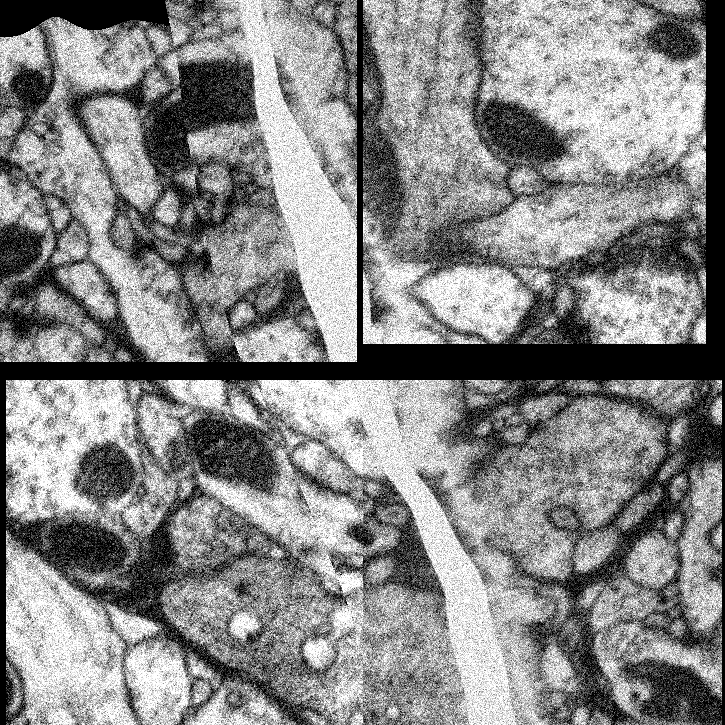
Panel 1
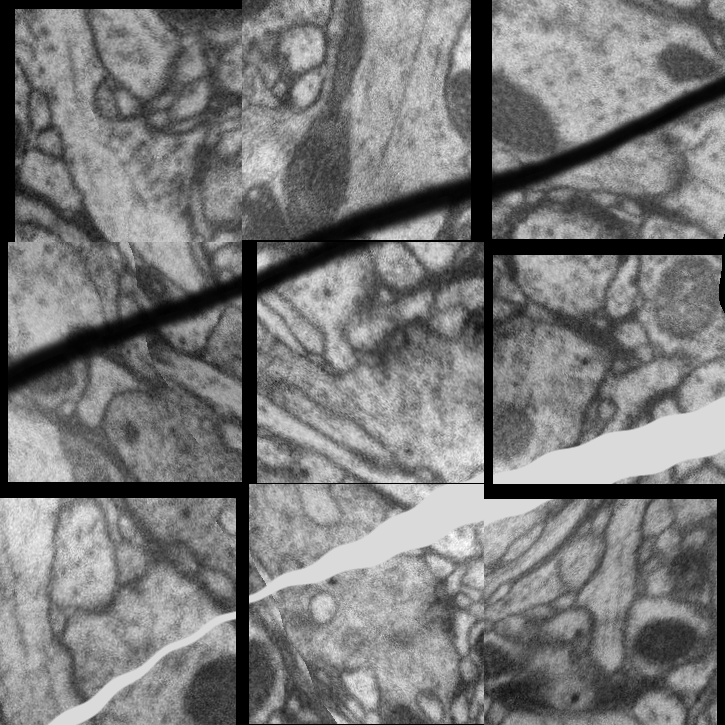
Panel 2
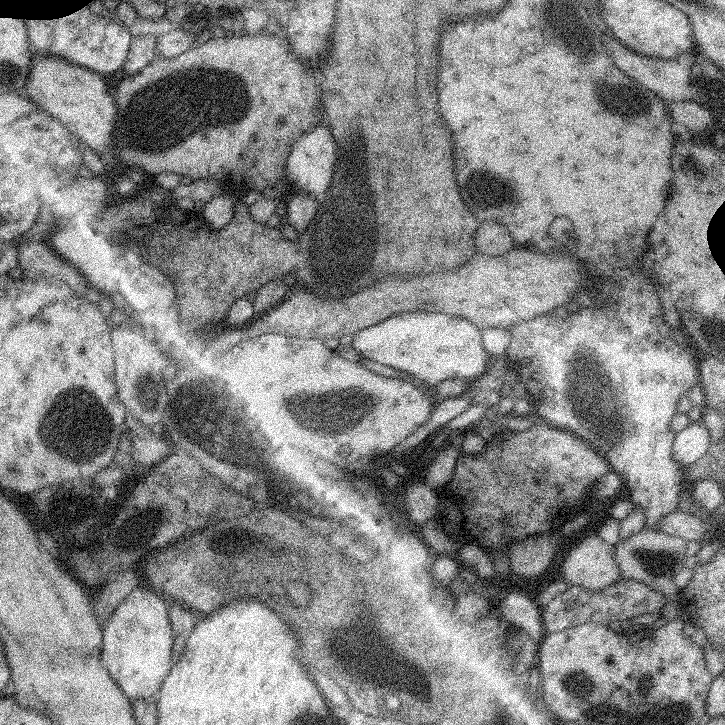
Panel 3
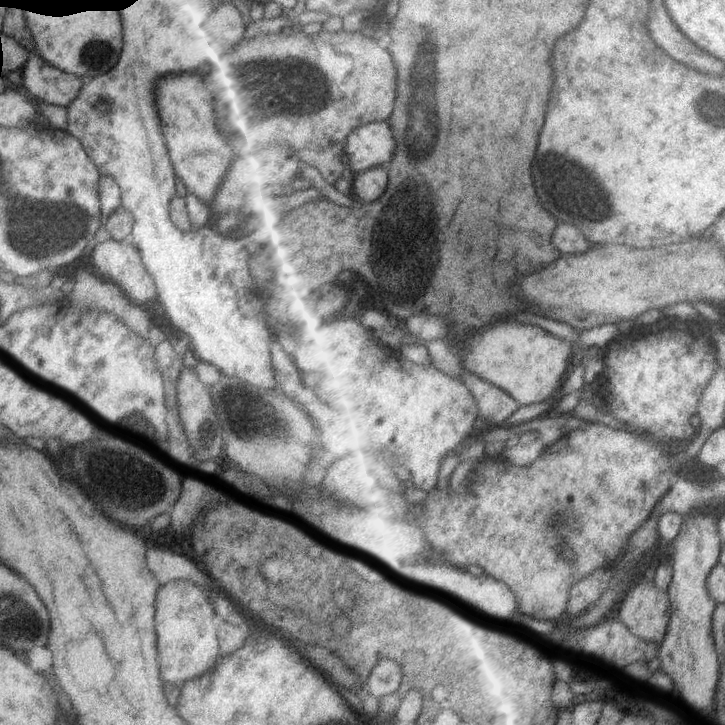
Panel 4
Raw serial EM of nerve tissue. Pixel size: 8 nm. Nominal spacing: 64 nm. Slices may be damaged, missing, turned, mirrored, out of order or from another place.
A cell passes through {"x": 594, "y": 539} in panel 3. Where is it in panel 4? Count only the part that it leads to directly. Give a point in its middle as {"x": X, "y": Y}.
{"x": 648, "y": 614}

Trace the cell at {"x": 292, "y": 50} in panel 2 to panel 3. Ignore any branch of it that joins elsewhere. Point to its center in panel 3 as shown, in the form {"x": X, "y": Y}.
{"x": 312, "y": 164}

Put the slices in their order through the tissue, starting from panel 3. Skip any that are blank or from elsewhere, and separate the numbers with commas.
3, 1, 4, 2

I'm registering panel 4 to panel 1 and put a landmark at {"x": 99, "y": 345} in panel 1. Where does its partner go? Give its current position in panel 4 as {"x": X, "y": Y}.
{"x": 143, "y": 327}

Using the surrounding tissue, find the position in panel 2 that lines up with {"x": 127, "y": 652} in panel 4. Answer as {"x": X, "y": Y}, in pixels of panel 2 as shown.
{"x": 23, "y": 568}

